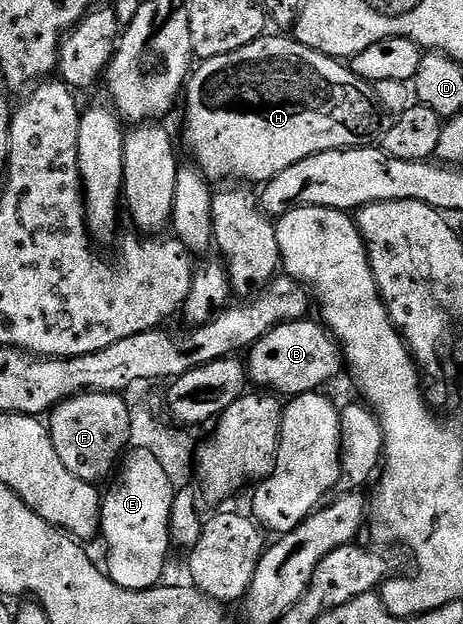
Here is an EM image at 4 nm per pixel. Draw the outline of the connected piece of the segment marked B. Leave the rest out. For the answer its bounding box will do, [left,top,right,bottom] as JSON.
[247,320,343,396]

